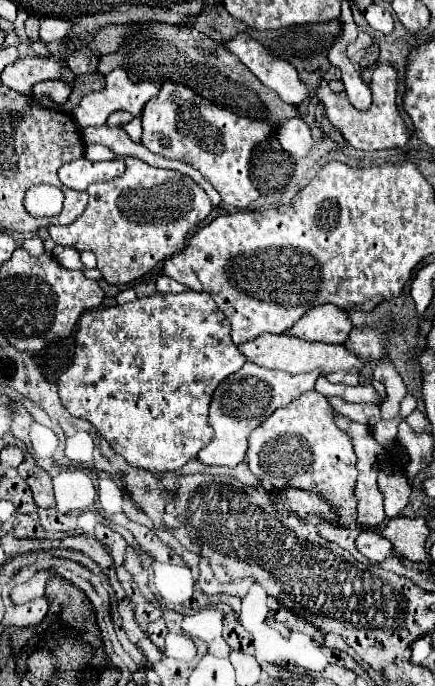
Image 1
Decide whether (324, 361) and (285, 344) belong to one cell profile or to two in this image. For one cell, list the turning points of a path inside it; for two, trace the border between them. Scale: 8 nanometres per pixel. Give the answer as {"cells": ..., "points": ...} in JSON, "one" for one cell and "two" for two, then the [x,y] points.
{"cells":"one","points":[[304,358]]}

